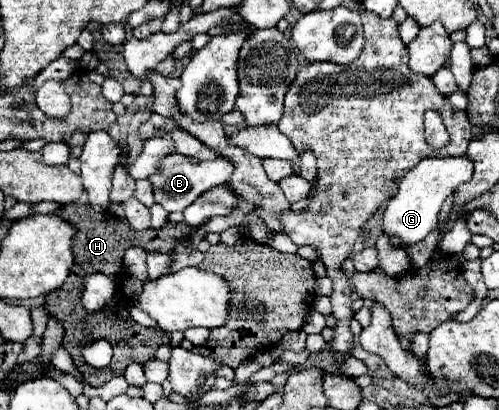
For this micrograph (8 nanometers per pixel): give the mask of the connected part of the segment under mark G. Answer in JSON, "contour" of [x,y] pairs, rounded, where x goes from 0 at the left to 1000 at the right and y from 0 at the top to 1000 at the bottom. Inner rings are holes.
{"contour":[[[932,380],[924,385],[848,385],[800,449],[800,468],[784,483],[768,517],[768,571],[780,580],[804,585],[808,605],[820,605],[864,571],[880,546],[880,517],[888,493],[912,468],[912,459],[944,439],[948,400]]]}

